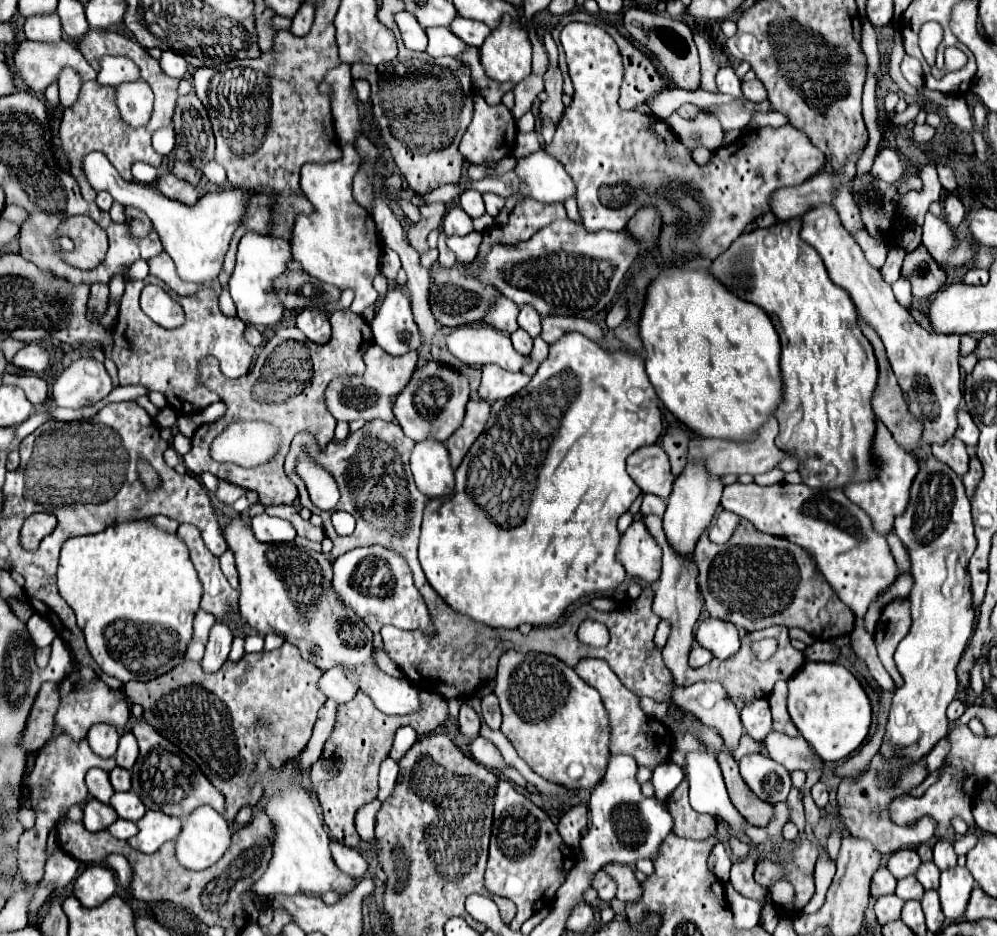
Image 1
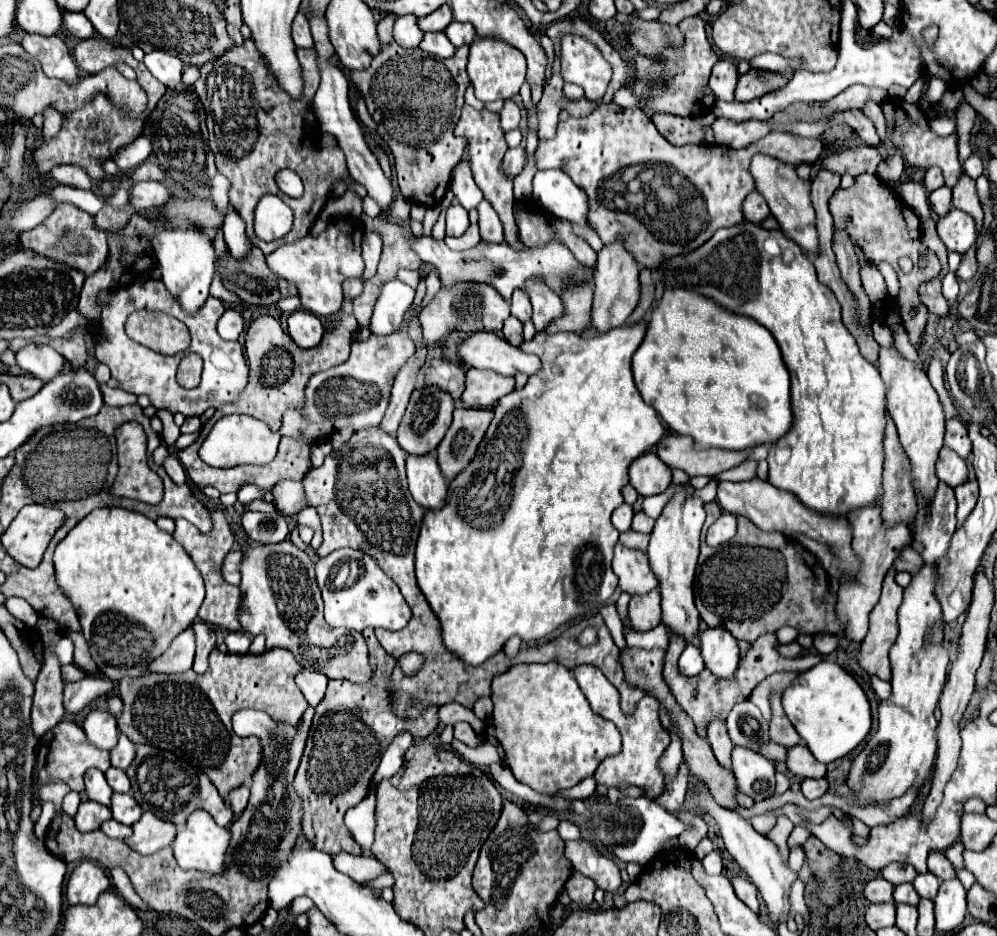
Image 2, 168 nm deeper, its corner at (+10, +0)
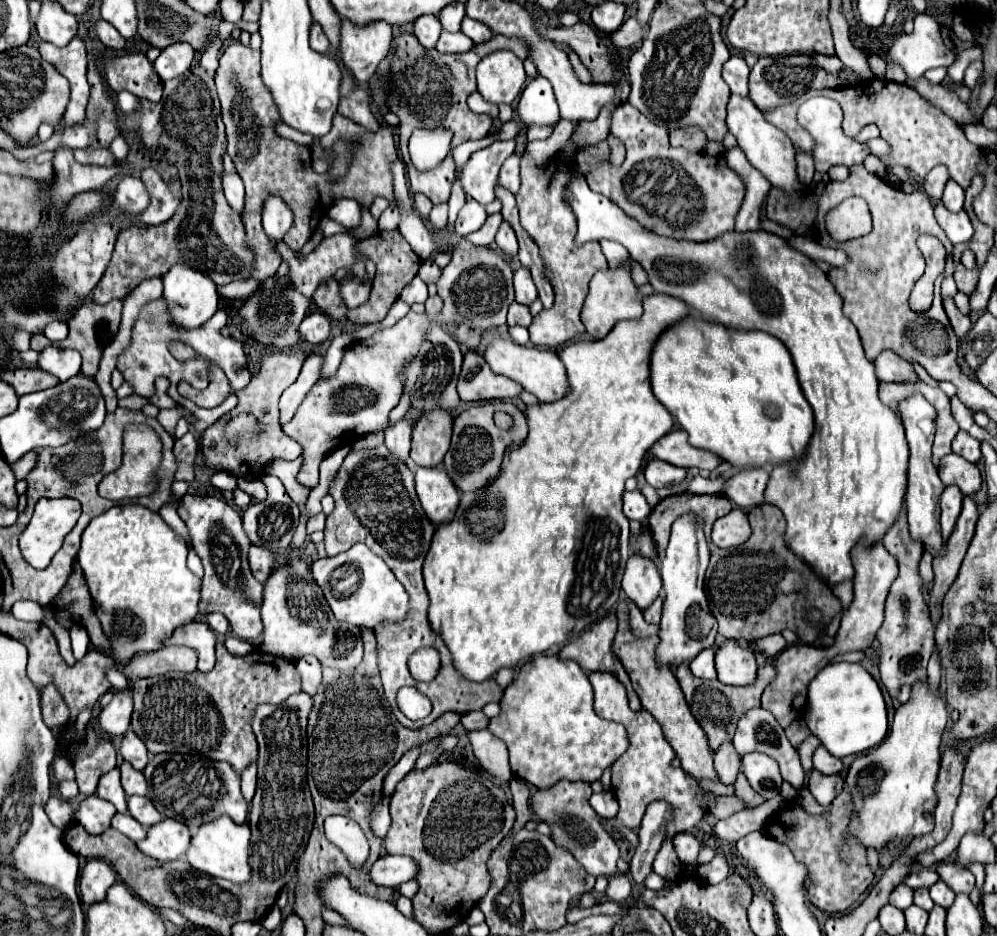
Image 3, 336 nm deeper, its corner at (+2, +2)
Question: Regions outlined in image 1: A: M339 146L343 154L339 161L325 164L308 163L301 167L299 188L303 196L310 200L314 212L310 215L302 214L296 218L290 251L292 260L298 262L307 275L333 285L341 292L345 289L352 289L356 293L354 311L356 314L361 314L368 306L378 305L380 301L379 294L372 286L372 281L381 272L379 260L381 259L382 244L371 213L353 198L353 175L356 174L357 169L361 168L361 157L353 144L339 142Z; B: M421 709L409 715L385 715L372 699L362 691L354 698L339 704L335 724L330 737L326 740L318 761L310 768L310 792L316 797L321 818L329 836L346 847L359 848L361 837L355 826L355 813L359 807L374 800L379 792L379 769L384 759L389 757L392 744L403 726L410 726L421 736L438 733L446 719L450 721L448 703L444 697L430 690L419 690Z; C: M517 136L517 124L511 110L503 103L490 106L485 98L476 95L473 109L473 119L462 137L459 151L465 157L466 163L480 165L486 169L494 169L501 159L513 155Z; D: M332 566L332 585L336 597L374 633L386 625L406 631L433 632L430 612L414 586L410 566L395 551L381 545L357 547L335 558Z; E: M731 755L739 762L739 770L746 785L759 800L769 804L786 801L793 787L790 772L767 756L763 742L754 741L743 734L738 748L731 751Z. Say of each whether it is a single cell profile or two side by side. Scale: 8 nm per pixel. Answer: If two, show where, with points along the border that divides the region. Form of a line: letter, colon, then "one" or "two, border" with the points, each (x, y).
A: one
B: one
C: one
D: one
E: two, border (766, 754), (759, 752), (748, 753), (738, 761)

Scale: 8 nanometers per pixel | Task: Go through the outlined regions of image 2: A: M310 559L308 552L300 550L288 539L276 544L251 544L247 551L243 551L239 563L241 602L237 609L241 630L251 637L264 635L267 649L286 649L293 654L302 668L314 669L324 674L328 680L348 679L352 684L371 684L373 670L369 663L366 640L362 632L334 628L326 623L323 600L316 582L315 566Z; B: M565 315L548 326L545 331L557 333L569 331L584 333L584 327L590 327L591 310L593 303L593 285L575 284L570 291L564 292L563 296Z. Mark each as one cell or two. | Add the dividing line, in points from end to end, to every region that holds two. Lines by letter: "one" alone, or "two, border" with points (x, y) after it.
A: one
B: one

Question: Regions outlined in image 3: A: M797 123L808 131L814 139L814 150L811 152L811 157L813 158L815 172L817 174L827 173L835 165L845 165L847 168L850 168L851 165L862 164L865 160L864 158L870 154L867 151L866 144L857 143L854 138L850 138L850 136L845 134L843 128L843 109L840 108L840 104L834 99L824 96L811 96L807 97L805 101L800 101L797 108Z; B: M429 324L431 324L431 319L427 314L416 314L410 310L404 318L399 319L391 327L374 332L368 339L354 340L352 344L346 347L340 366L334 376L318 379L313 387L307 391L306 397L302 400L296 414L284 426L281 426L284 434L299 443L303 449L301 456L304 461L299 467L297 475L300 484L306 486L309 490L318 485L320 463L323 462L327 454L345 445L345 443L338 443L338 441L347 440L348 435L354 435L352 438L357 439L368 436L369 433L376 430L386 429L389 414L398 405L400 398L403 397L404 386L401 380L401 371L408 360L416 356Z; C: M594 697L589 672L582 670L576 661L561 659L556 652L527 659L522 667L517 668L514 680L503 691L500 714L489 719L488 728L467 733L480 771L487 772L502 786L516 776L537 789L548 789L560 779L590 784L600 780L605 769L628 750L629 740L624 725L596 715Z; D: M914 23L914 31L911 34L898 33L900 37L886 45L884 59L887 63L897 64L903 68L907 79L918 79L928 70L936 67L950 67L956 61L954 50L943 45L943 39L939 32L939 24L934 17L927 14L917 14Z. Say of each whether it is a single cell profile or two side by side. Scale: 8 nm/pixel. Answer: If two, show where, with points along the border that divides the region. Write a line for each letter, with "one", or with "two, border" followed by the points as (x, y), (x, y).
A: one
B: one
C: two, border (486, 728), (505, 744), (508, 764), (515, 775)
D: one

